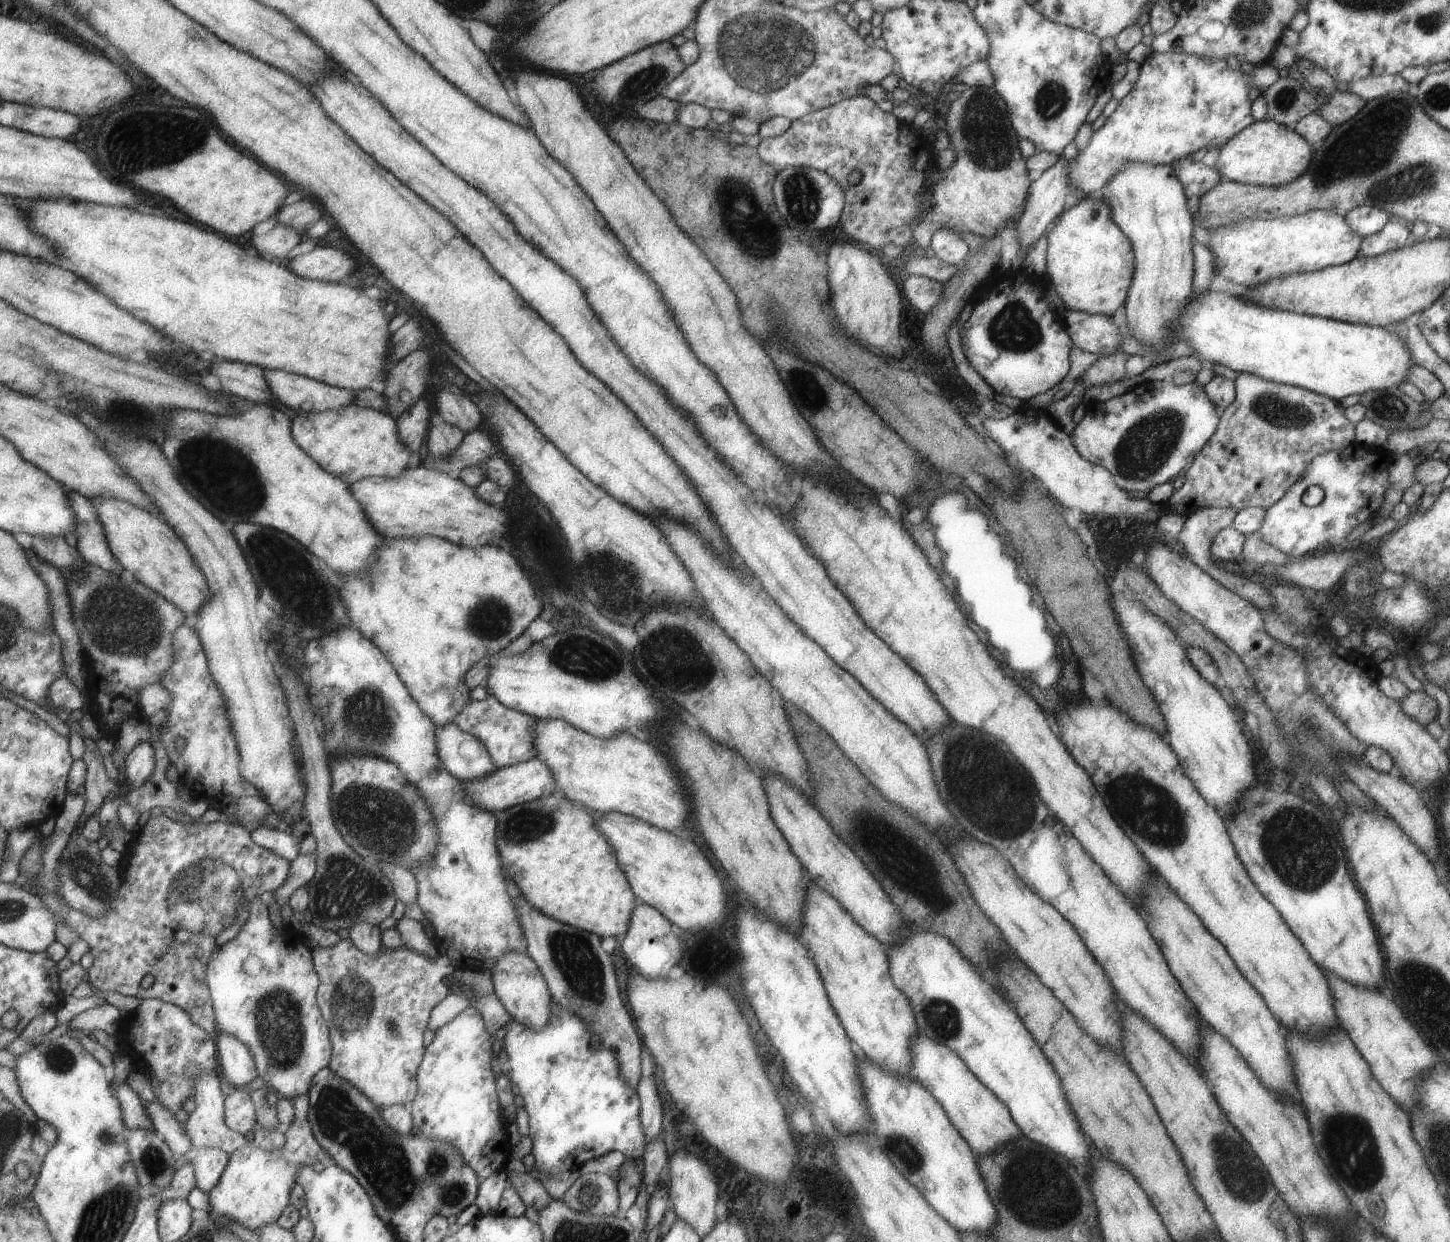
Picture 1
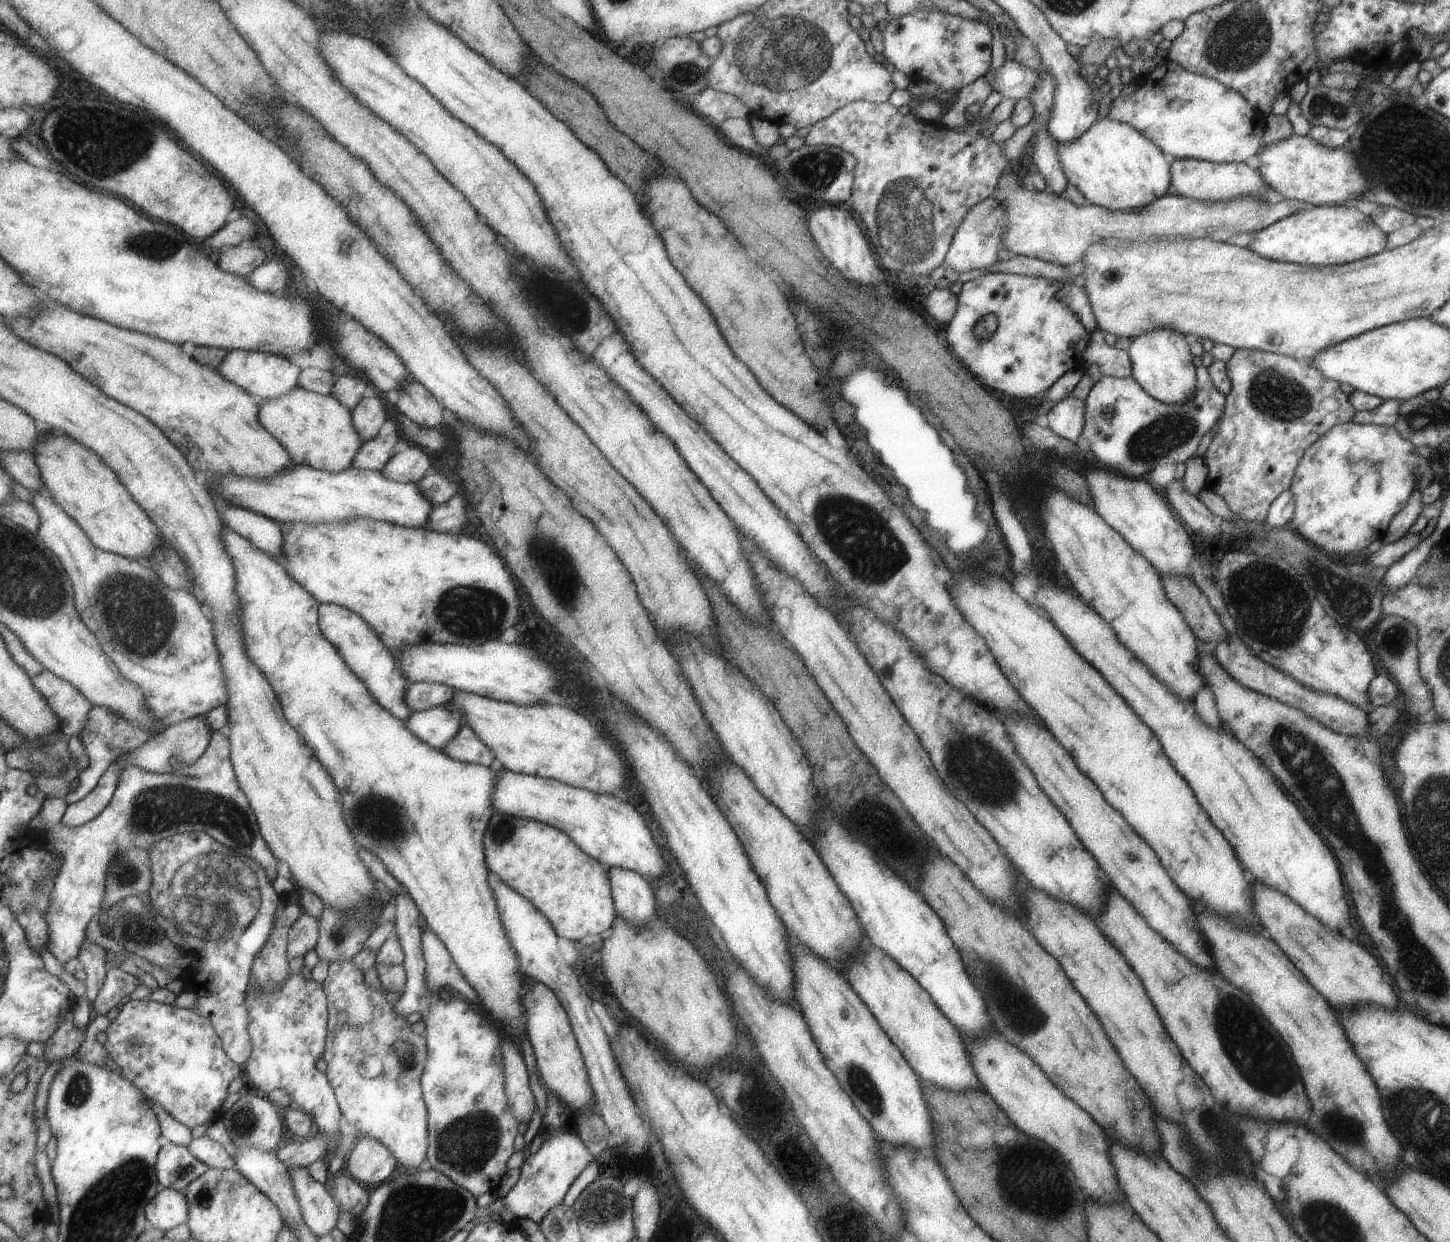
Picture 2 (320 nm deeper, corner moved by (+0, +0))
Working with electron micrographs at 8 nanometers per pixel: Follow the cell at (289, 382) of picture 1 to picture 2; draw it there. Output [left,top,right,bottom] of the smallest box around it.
[218,349,302,400]

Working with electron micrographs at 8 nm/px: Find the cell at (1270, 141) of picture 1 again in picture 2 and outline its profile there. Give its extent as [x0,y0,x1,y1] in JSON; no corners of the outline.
[1258,135,1369,205]

